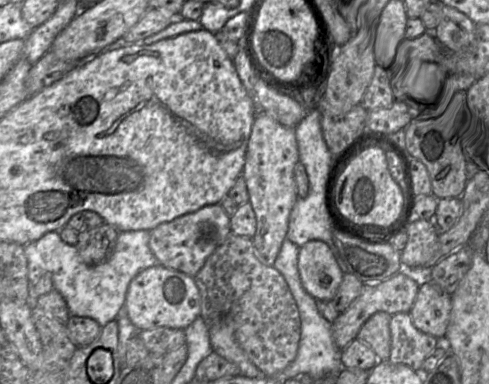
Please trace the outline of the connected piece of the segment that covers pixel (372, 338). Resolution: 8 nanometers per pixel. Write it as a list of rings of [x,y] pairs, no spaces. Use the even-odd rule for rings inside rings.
[[[383,311],[373,314],[362,325],[355,338],[369,345],[380,361],[388,361],[390,355],[391,336],[389,323],[391,316]]]

